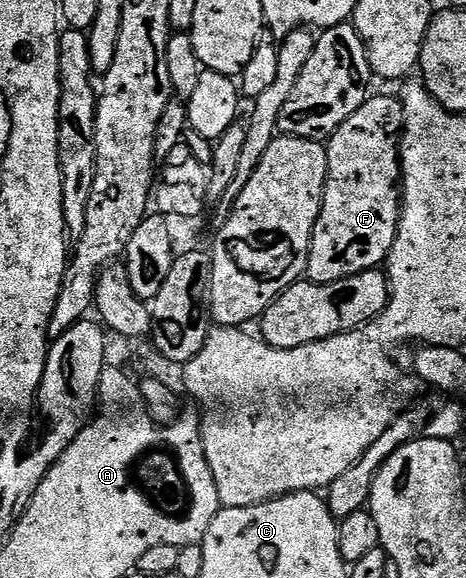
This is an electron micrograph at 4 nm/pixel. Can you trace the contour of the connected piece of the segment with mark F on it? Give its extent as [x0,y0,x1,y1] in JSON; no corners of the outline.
[307,94,405,284]

